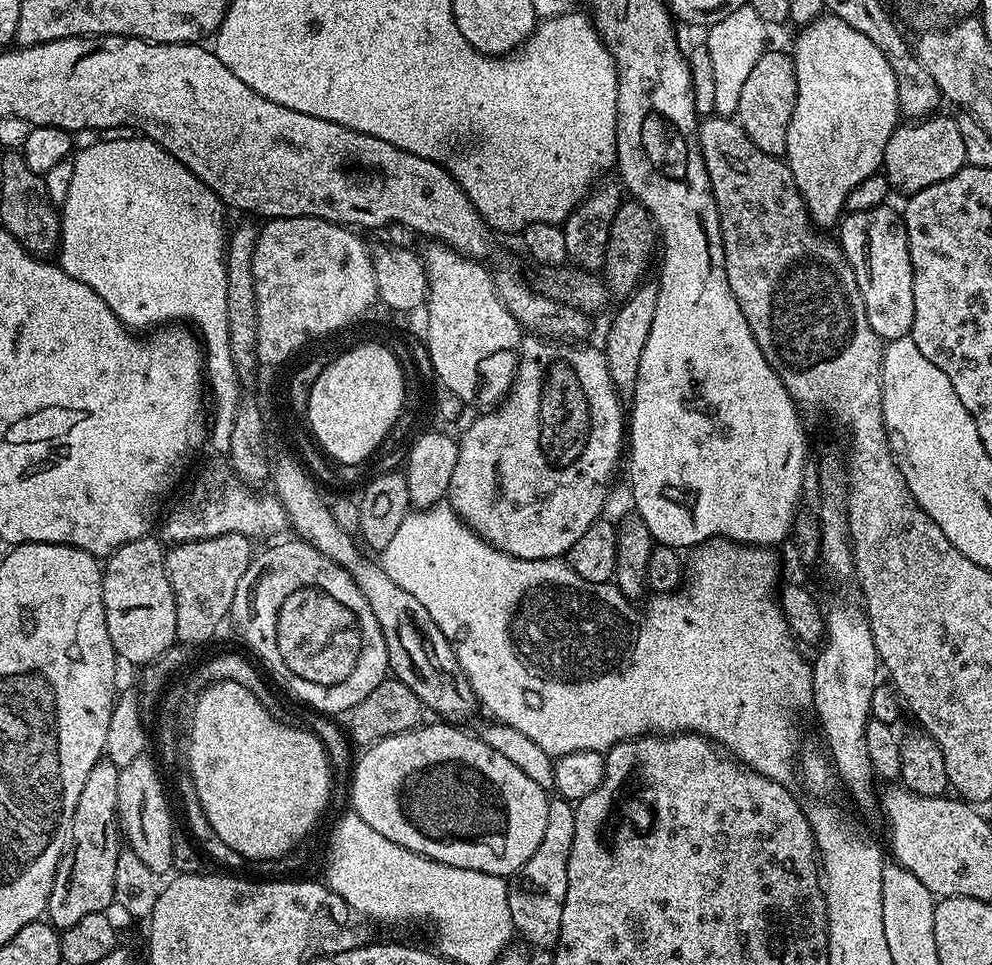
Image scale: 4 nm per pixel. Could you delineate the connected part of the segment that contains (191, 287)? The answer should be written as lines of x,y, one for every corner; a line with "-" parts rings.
100,138
95,141
96,144
88,144
81,152
79,149
75,153
72,160
74,178
70,178
70,194
66,194
66,202
62,205
60,214
58,241
60,269
66,274
70,274
70,278
90,286
90,290
94,290
94,294
98,294
98,298
102,298
106,302
109,310
129,330
140,330
136,328
152,330
157,326
167,325
169,322
187,322
193,329
200,328
198,336
202,341
202,355
206,361
206,372
211,383
212,380
216,383
216,404
220,408
235,409
242,396
240,393
242,382
238,378
238,374
234,370
234,362
230,358
230,330
226,318
226,228
224,232
226,206
191,170
182,166
182,162
175,160
165,148
147,138
135,139
104,141

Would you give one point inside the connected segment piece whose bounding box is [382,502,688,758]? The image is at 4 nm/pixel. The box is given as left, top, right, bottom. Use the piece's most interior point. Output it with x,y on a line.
571,664

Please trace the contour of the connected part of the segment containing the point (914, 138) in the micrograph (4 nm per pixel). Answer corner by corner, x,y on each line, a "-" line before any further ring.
950,115
921,119
919,122
901,123
886,142
886,154
882,171
893,189
901,188
904,194
921,192
966,167
966,146
962,143
962,134

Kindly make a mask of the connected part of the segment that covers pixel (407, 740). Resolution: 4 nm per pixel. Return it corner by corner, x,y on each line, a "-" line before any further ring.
424,722
405,732
384,736
381,740
377,740
376,743
363,749
361,756
364,757
361,760
359,757
355,761
350,772
350,777
352,776
352,788
350,784
351,811
357,812
362,818
362,822
366,822
366,826
378,830
378,834
382,834
382,838
390,838
390,842
398,842
398,846
402,846
411,852
417,852
419,856
429,856
431,860
437,860
443,864
458,866
466,870
478,870
479,872
505,878
515,877
519,873
520,867
530,858
530,854
534,854
534,850
538,850
538,842
542,842
542,833
546,831
546,810
550,799
549,793
542,786
538,786
538,782
526,778
526,774
522,774
522,770
518,770
518,766
514,766
514,762
502,758
502,754
498,754
498,750
490,750
490,746
486,746
486,742
482,742
479,735
472,733
471,736
470,733
463,732
460,729
463,727
453,726
448,722
436,723
440,724

